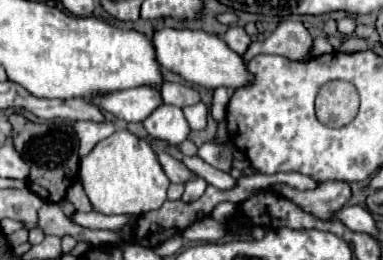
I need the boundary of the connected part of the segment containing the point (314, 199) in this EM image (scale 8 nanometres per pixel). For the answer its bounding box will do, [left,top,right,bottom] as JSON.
[273,180,351,220]

